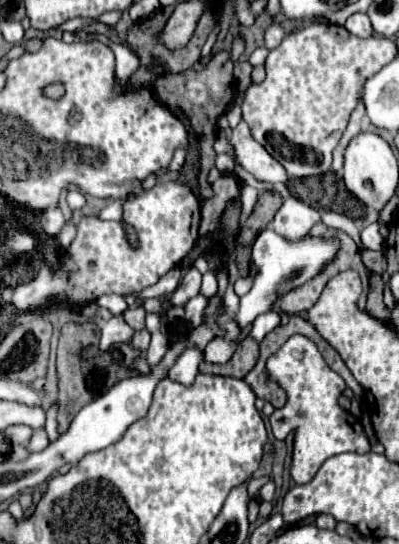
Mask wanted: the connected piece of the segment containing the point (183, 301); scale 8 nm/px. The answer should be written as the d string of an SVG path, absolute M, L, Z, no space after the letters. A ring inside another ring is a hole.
M189 269L189 273L181 279L179 287L169 297L169 307L185 307L189 299L199 295L201 289L201 273L197 269Z

